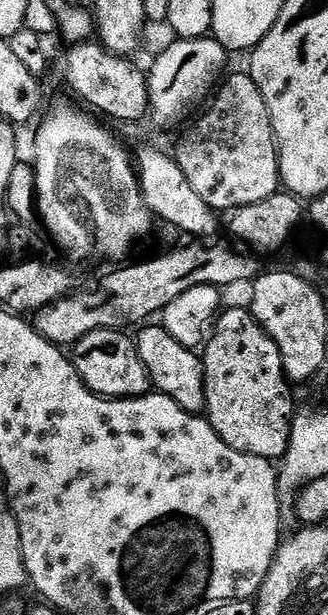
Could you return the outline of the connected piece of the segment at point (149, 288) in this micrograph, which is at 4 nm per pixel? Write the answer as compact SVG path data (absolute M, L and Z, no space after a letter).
M215 244L187 245L191 246L179 246L176 250L161 255L160 258L149 259L148 262L135 262L132 266L120 265L115 268L120 268L120 270L105 275L92 290L79 288L65 298L50 302L48 306L43 306L40 310L35 311L33 315L35 330L41 336L45 336L45 340L49 340L54 346L71 348L81 340L81 336L89 336L89 332L97 332L98 330L122 330L127 332L132 329L130 326L135 326L134 328L142 327L148 320L154 319L151 318L154 314L155 317L162 315L163 309L173 300L177 300L177 296L181 296L181 292L189 292L189 288L197 288L198 286L226 288L226 286L235 286L238 282L251 284L261 273L258 262L260 259L250 253L247 253L248 255L238 254L237 251L230 250L227 246L211 246Z

